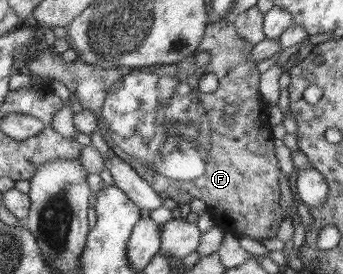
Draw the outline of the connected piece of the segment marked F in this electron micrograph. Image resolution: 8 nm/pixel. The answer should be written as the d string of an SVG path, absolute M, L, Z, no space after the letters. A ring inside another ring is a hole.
M225 18L208 24L206 32L200 41L196 54L208 53L210 62L201 68L192 66L194 56L180 62L178 71L175 64L151 65L151 72L132 72L132 69L117 67L106 69L84 63L81 60L65 62L63 56L46 47L39 49L23 65L28 67L30 74L41 76L45 82L58 80L62 82L76 97L83 108L91 110L99 118L100 134L108 146L128 166L132 167L162 199L170 198L178 203L190 203L198 199L206 203L206 211L210 213L214 226L221 228L239 238L249 236L252 240L263 242L274 238L280 222L283 220L283 210L279 205L281 189L278 185L280 169L274 153L275 137L270 126L256 122L252 116L262 116L268 104L262 100L259 93L260 74L220 74L219 72L256 72L256 65L250 62L250 51L253 45L238 36L235 26ZM216 73L219 80L218 88L212 93L203 93L198 89L198 80L202 74ZM236 104L239 110L233 115L226 114L226 106Z

